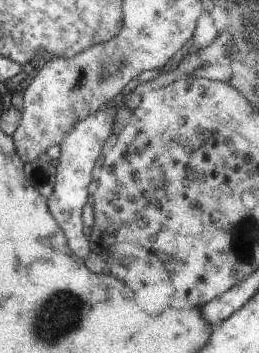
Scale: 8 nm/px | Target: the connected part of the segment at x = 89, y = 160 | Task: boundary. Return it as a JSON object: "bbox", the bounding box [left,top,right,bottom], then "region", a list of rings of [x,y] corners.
{"bbox":[46,102,118,259],"region":[[[111,102],[101,105],[94,113],[77,121],[59,143],[60,154],[55,167],[55,182],[46,203],[48,211],[64,232],[70,251],[80,259],[89,252],[88,241],[82,233],[83,221],[81,218],[81,209],[88,197],[86,186],[95,177],[101,158],[100,149],[102,149],[106,137],[112,133],[113,121],[118,108],[116,104],[111,104]]]}

